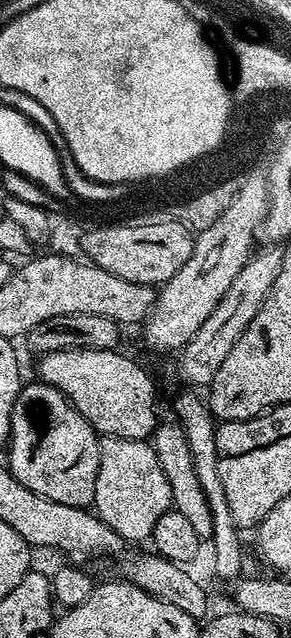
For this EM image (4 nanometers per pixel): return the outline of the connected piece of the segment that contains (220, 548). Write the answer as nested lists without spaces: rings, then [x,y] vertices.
[[[183,389],[175,399],[175,415],[179,428],[189,441],[189,457],[193,457],[193,470],[197,473],[197,481],[201,481],[201,493],[205,493],[205,501],[209,501],[209,513],[213,513],[213,533],[209,537],[211,543],[211,563],[215,566],[215,575],[223,583],[234,584],[244,574],[243,543],[239,540],[240,528],[233,521],[233,513],[229,513],[229,501],[225,501],[225,485],[221,485],[221,473],[217,473],[217,441],[215,432],[217,420],[202,398],[199,399],[194,390]]]

